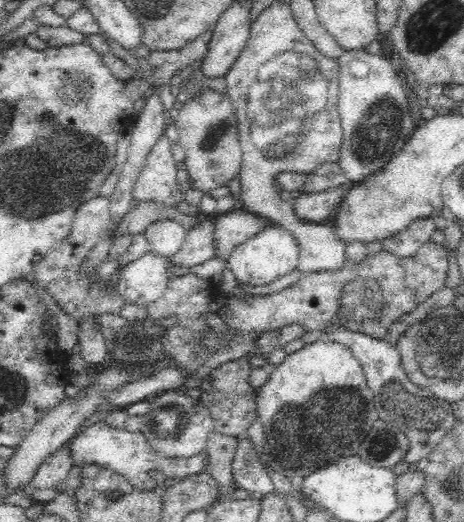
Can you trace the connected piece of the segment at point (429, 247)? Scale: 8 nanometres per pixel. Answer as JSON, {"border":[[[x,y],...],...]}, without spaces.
{"border":[[[427,240],[411,256],[397,256],[384,247],[376,254],[367,254],[361,262],[345,256],[341,268],[301,273],[296,283],[279,292],[245,298],[227,297],[223,306],[224,318],[221,319],[231,333],[214,332],[213,328],[208,328],[201,342],[193,348],[193,355],[198,357],[207,353],[210,358],[219,349],[228,349],[232,343],[245,341],[245,336],[250,333],[259,336],[293,324],[299,324],[306,332],[319,333],[339,324],[352,332],[383,339],[401,315],[411,312],[428,296],[445,287],[447,272],[447,251],[443,244],[434,240]]]}

